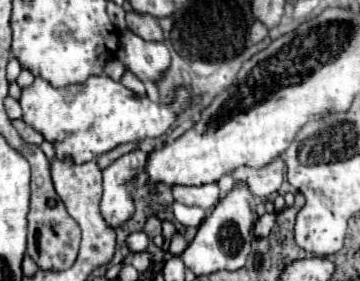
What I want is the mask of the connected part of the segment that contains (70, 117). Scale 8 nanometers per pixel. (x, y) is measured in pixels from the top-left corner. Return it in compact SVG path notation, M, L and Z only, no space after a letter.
M90 76L84 84L74 84L68 88L52 88L46 80L36 78L30 88L22 90L20 106L24 112L22 120L40 132L44 140L54 144L56 158L64 160L70 156L74 164L84 164L124 142L162 136L184 106L200 100L190 98L190 94L192 92L188 88L180 88L176 92L176 102L164 106L152 102L150 98L134 96L128 88L108 76Z

